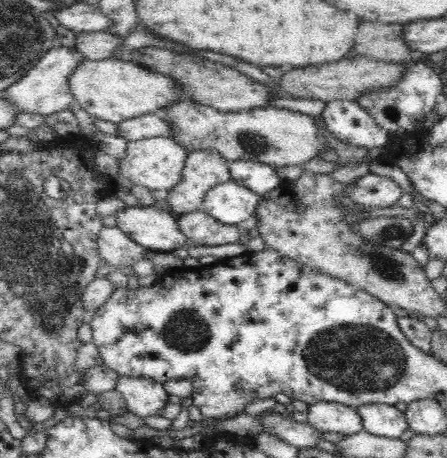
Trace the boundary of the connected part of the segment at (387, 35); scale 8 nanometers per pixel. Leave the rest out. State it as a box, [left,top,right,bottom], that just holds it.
[354,24,409,62]

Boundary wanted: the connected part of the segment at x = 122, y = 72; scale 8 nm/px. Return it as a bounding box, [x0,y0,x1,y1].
[66,57,181,122]

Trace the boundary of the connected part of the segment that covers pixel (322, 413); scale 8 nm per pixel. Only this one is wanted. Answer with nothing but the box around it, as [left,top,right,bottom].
[309,403,365,437]

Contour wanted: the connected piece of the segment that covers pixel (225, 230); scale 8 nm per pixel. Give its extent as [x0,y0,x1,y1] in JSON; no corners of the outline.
[177,209,240,246]

